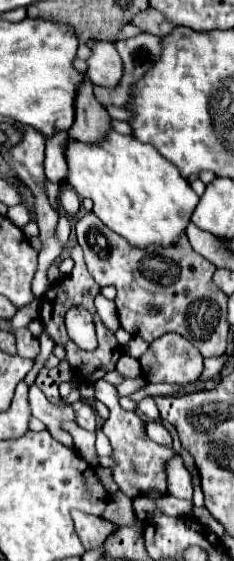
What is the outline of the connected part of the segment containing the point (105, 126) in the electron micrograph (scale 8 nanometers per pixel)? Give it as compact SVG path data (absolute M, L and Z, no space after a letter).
M85 80L79 88L77 102L75 102L75 124L69 130L69 136L77 142L85 144L99 144L111 130L111 116L107 110L95 100L93 84Z

